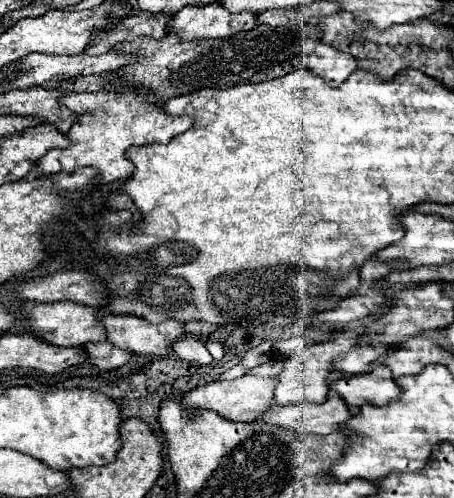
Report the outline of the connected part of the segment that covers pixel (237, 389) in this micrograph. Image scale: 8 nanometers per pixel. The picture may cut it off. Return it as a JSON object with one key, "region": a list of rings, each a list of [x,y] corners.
{"region":[[[245,373],[239,379],[215,381],[185,393],[183,405],[187,405],[187,409],[193,409],[193,407],[213,409],[221,417],[227,417],[231,421],[257,421],[273,405],[273,391],[275,391],[275,377],[257,377],[257,375]]]}

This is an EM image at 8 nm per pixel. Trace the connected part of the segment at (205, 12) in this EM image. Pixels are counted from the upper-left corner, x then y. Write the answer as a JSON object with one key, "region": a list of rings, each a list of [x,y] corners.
{"region":[[[219,1],[181,9],[169,21],[169,31],[191,41],[203,37],[229,37],[259,25],[259,13],[227,13]]]}

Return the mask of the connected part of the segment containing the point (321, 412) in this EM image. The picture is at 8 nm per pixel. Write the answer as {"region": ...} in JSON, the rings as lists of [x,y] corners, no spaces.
{"region":[[[329,393],[327,401],[321,405],[313,401],[299,401],[295,405],[273,405],[261,417],[261,421],[265,423],[295,429],[299,435],[329,435],[333,431],[339,431],[347,419],[351,419],[351,411],[343,397],[339,397],[339,393]]]}

